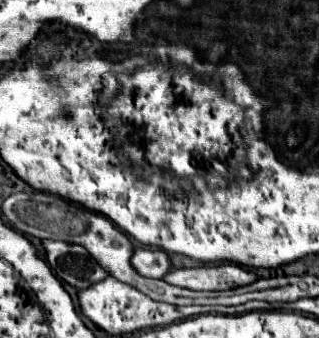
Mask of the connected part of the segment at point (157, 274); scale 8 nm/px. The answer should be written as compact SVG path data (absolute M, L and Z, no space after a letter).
M135 249L131 255L131 267L149 279L161 279L169 271L169 257L157 249Z

